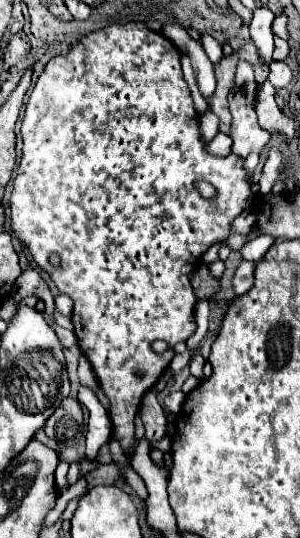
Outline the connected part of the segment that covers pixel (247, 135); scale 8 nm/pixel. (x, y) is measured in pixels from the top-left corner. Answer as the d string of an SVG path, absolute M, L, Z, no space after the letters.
M239 62L235 74L235 86L229 92L229 110L231 110L231 138L233 152L241 158L247 158L249 152L261 152L269 142L269 132L261 130L255 114L255 96L257 82L253 78L253 66Z

